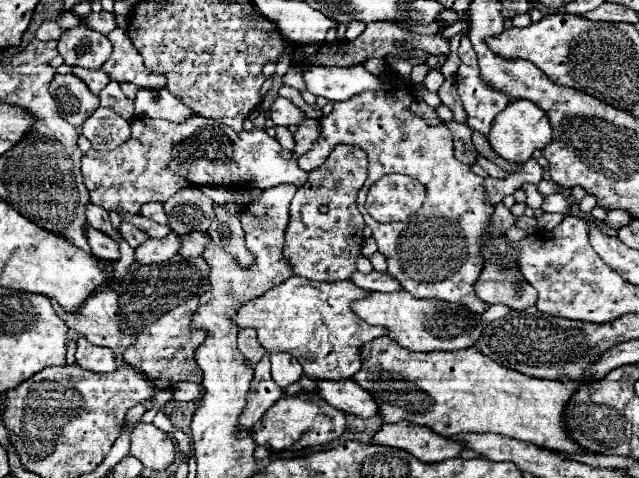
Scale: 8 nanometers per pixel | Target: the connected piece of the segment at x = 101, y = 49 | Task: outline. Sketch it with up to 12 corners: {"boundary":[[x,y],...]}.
{"boundary":[[80,25],[64,31],[66,65],[100,69],[112,53],[106,35]]}

